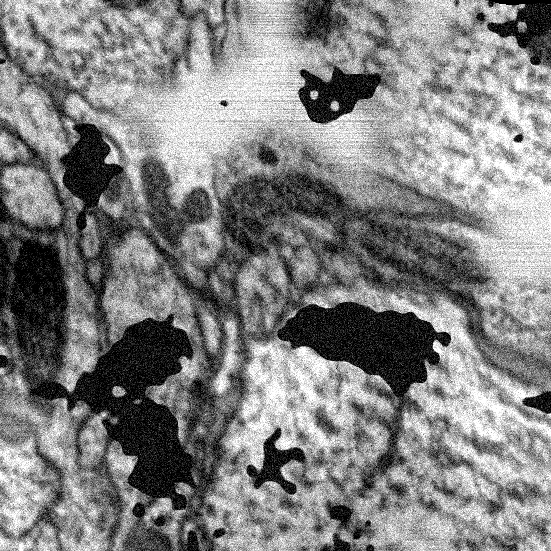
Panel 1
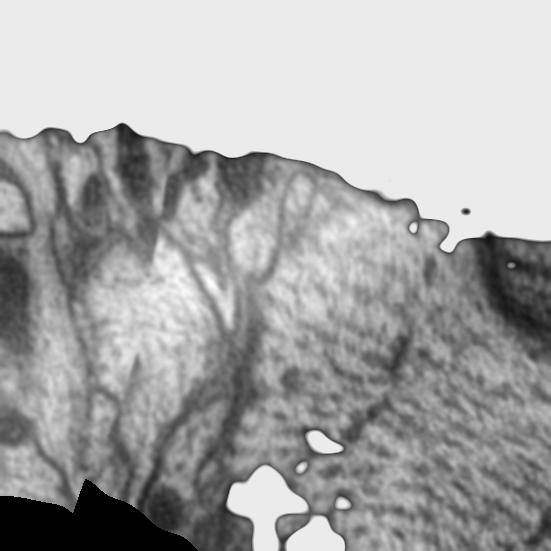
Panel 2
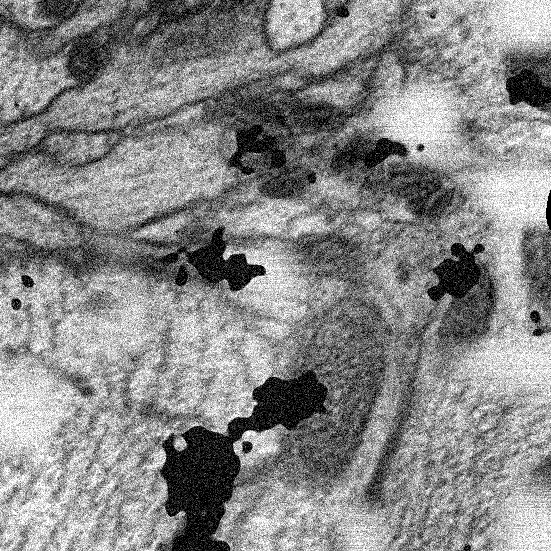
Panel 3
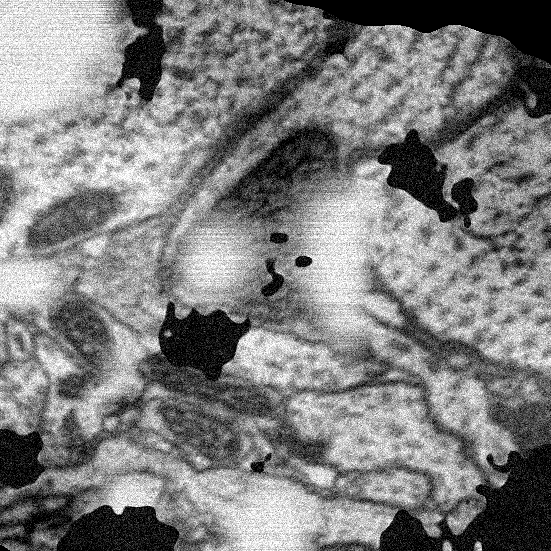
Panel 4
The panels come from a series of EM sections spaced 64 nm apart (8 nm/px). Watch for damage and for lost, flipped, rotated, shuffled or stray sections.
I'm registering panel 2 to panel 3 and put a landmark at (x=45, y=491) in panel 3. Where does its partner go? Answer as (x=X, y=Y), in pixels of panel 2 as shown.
(x=461, y=460)

